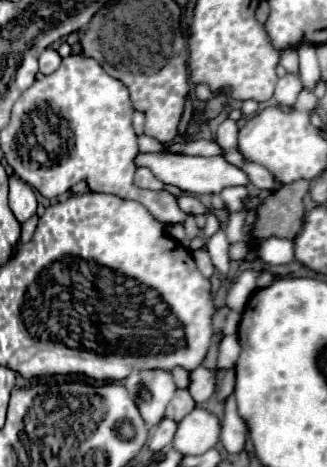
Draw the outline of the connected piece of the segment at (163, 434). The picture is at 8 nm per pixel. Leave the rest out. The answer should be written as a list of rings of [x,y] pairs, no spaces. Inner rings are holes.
[[[168,417],[162,419],[162,423],[156,427],[156,431],[152,435],[150,451],[162,451],[162,449],[166,449],[172,443],[174,433],[176,433],[176,421],[172,421]]]

